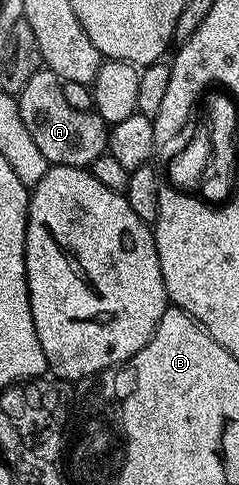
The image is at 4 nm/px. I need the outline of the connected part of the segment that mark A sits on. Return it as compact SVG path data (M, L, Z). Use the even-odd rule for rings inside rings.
M38 69L32 79L28 79L24 91L16 94L20 119L28 127L36 147L50 165L76 165L90 167L97 157L107 152L110 143L111 126L99 113L89 109L77 109L64 99L62 87L51 69Z

